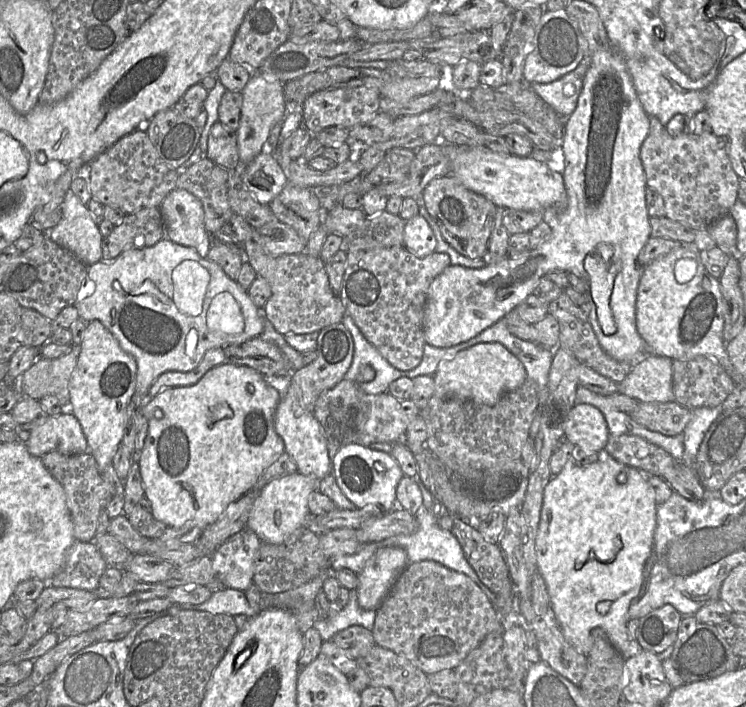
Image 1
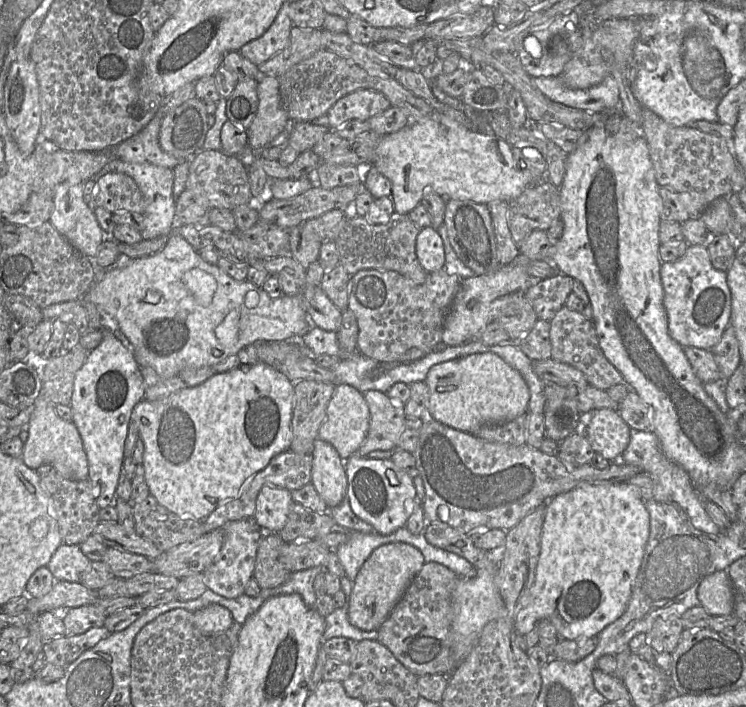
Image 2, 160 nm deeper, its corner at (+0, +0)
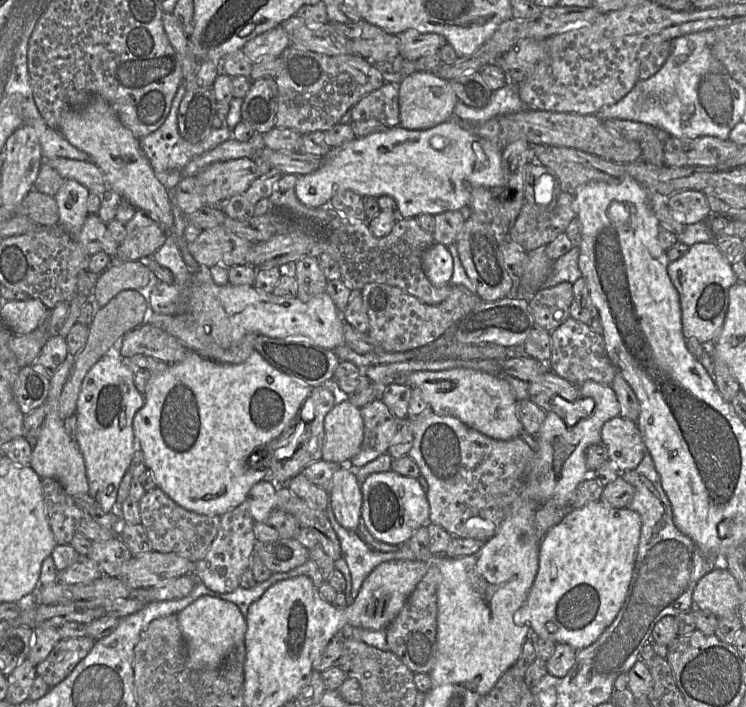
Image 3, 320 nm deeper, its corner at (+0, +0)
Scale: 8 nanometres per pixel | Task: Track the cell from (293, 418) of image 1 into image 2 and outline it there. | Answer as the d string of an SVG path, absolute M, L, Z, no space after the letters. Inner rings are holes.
M319 438L311 455L311 484L328 507L339 505L347 491L345 461L330 443Z

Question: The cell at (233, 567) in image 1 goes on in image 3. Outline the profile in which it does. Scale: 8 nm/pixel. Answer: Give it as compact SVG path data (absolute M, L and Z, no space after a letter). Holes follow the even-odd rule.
M246 500L220 516L218 532L204 557L195 563L194 576L216 593L229 593L239 587L242 573L249 569L256 543L252 519Z

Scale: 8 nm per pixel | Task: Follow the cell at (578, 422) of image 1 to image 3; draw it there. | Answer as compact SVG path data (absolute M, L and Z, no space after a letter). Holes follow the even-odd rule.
M621 416L603 424L601 443L607 449L609 463L618 471L635 469L647 451L637 422Z

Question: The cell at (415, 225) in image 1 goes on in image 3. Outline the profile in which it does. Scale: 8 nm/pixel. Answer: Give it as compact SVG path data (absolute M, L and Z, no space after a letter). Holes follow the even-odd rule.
M434 243L422 255L422 266L429 281L437 287L450 284L453 258L447 246Z

